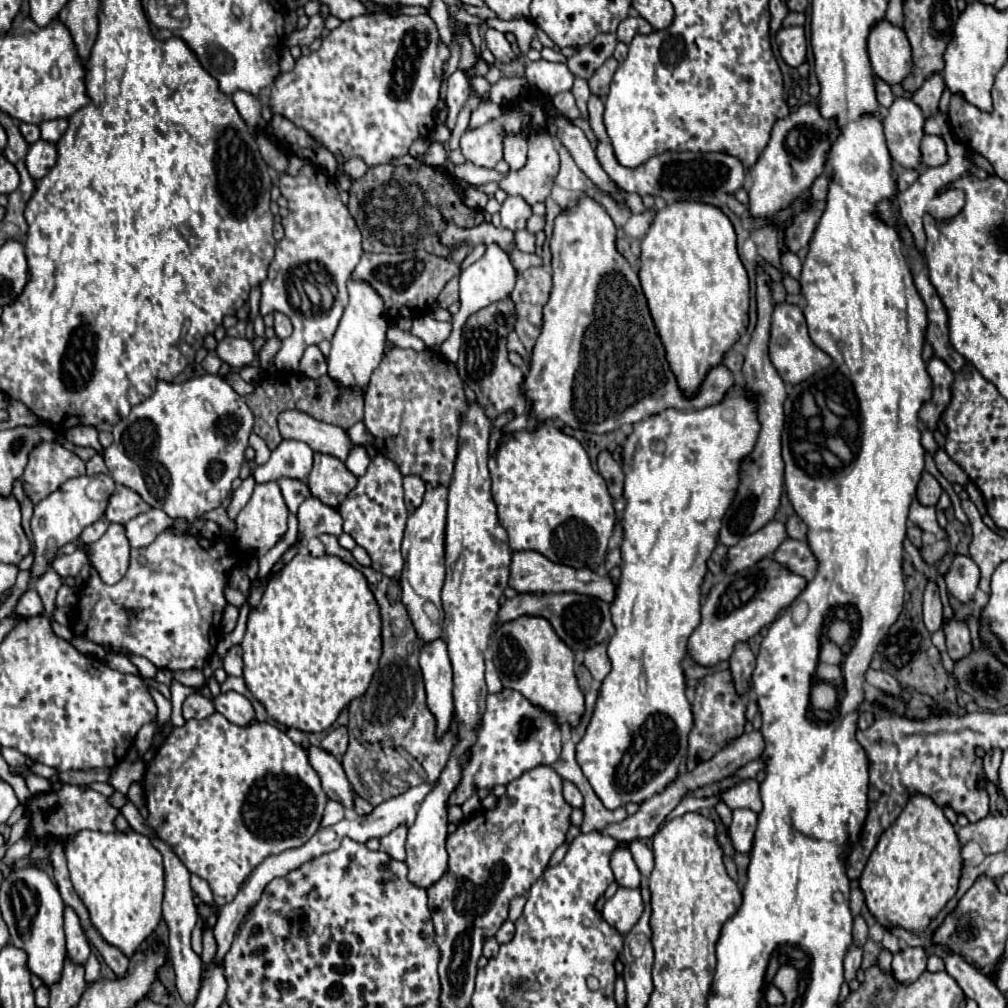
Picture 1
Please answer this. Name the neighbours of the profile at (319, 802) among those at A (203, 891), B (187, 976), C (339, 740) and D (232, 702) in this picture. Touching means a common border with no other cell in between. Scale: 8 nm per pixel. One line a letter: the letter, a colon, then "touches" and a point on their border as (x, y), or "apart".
A: touches (207, 883)
B: touches (167, 845)
C: apart
D: touches (232, 721)

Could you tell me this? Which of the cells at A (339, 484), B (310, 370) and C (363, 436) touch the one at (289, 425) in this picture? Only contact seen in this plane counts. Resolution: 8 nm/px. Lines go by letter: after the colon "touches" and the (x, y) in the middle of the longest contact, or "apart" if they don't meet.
A: touches (330, 455)
B: apart
C: touches (350, 438)

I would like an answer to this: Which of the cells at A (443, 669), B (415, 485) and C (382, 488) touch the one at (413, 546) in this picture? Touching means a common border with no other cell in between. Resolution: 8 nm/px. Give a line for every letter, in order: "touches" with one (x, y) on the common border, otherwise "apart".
A: touches (432, 639)
B: touches (421, 500)
C: touches (400, 547)

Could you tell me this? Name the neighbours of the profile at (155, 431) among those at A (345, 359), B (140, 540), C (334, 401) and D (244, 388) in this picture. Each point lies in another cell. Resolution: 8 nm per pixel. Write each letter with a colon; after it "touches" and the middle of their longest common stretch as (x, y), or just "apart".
A: apart
B: touches (170, 515)
C: touches (252, 412)
D: touches (232, 388)

